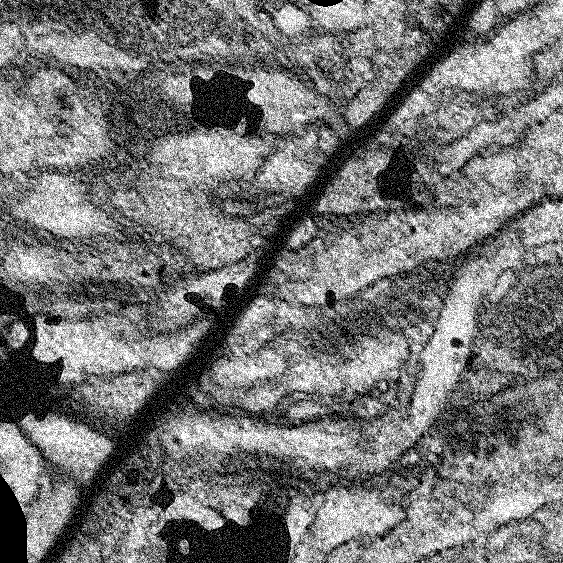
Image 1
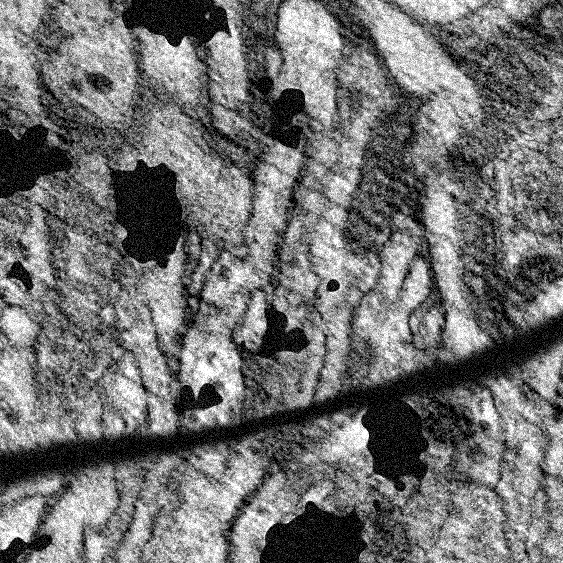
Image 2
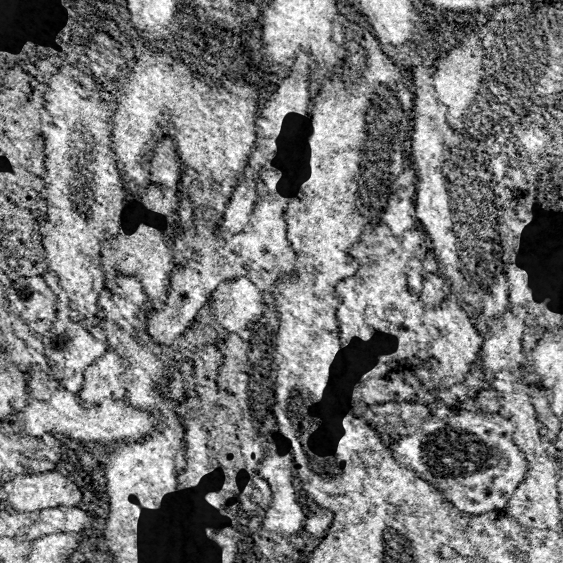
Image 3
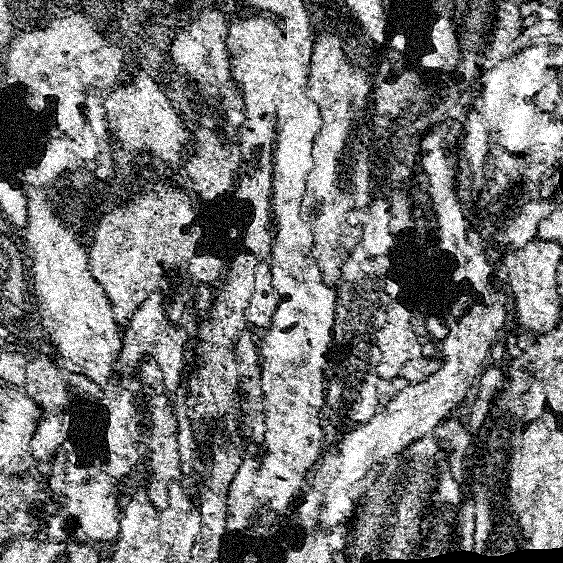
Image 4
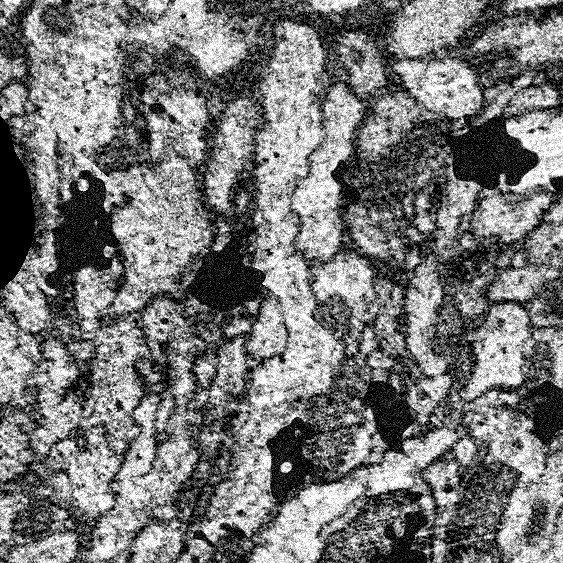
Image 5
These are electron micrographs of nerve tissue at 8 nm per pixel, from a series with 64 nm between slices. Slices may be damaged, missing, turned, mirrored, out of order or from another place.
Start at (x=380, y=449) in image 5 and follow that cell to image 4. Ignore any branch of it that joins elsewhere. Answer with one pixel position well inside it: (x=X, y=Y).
(x=387, y=389)

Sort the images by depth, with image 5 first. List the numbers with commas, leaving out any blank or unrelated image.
5, 4, 1, 2, 3

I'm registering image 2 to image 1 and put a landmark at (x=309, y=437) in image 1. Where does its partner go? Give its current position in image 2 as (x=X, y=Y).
(x=457, y=335)

